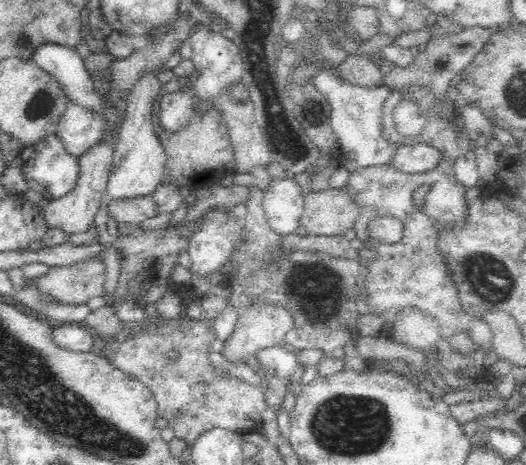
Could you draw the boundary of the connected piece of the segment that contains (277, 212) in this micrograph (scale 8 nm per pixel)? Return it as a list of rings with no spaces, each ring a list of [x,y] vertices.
[[[294,175],[276,179],[268,185],[266,193],[262,193],[262,209],[270,229],[276,235],[292,235],[298,233],[302,213],[304,213],[304,197],[302,187],[294,181]]]

